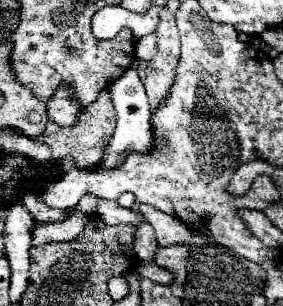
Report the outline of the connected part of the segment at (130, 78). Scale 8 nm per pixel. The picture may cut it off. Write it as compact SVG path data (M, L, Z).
M128 68L124 76L120 76L112 86L108 86L108 94L112 98L112 104L116 108L116 114L118 114L118 124L116 124L116 130L114 130L114 136L110 138L110 142L106 144L104 152L102 152L102 158L98 160L96 168L90 168L90 170L100 170L100 168L116 168L118 162L128 156L128 154L152 154L154 150L154 128L152 128L152 110L150 110L150 102L148 102L148 96L146 96L146 90L144 90L144 84L138 76L138 72L134 68Z

